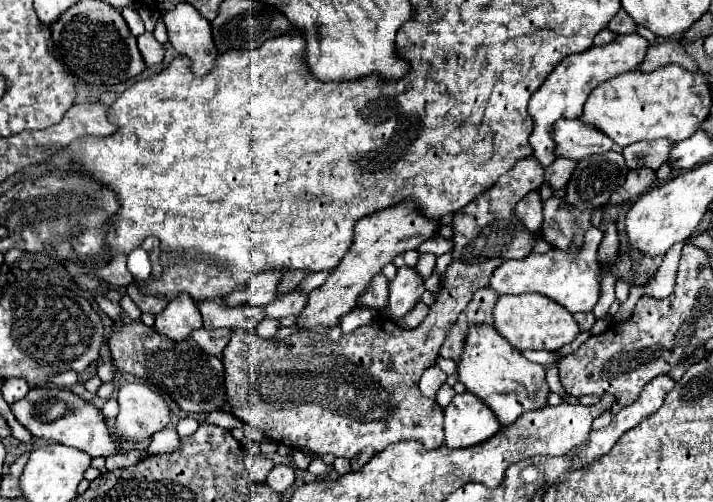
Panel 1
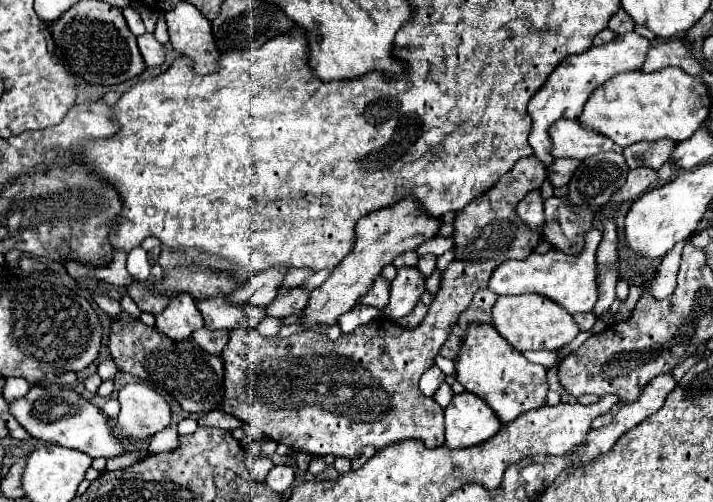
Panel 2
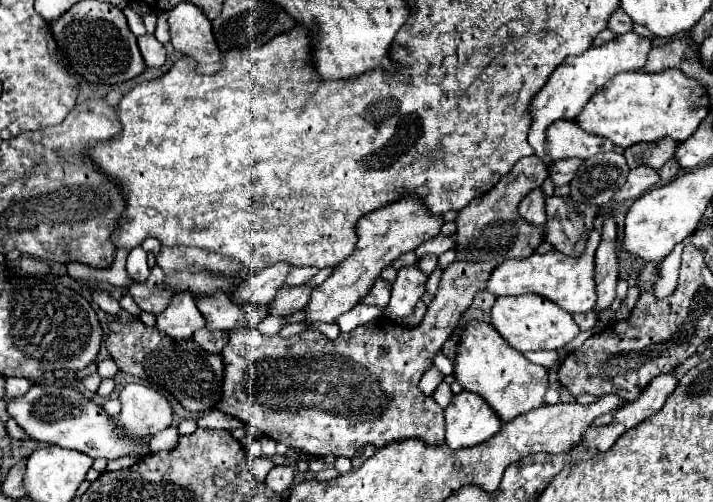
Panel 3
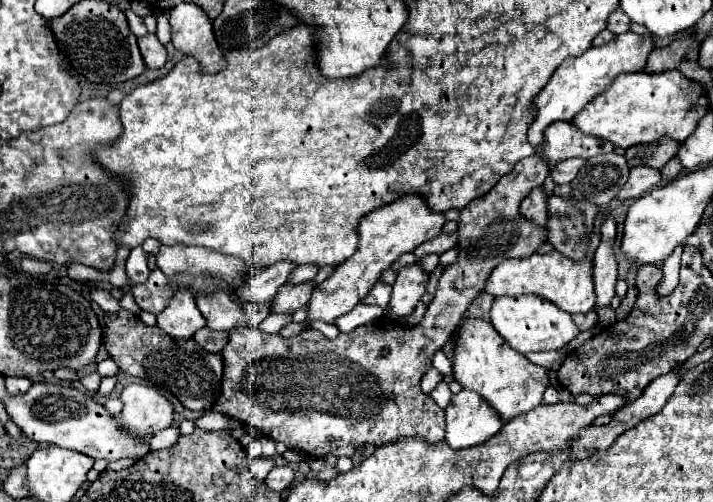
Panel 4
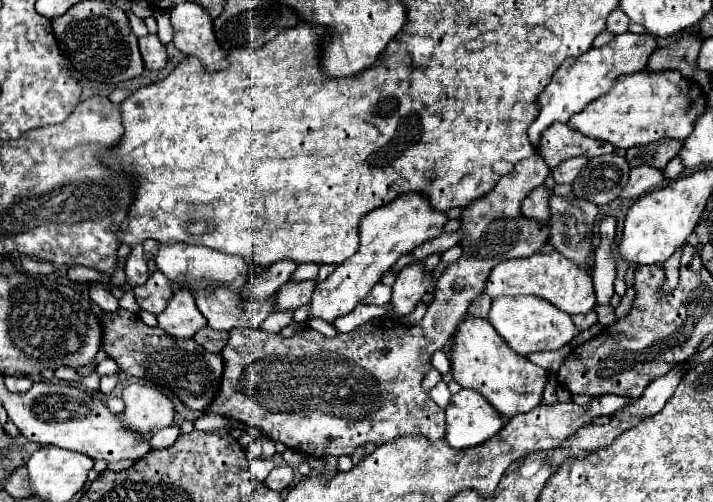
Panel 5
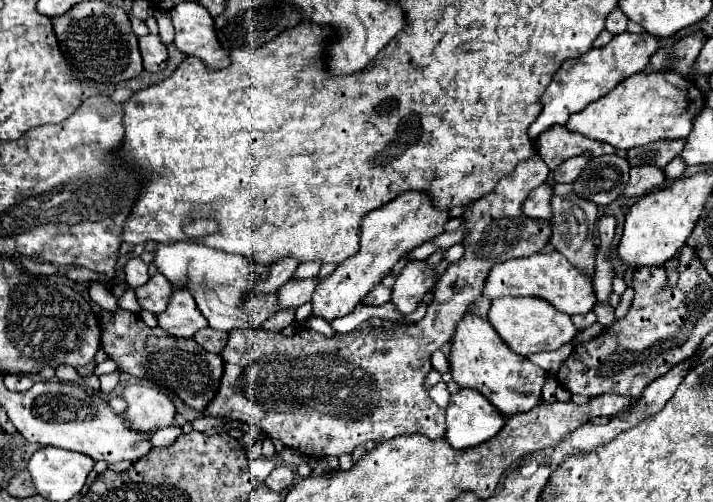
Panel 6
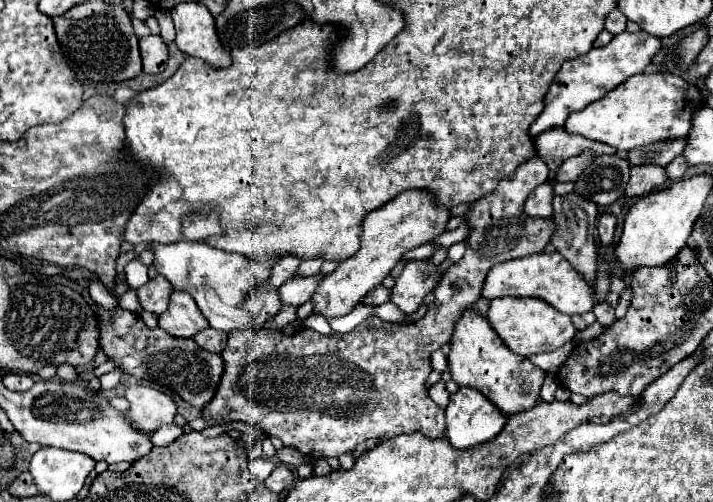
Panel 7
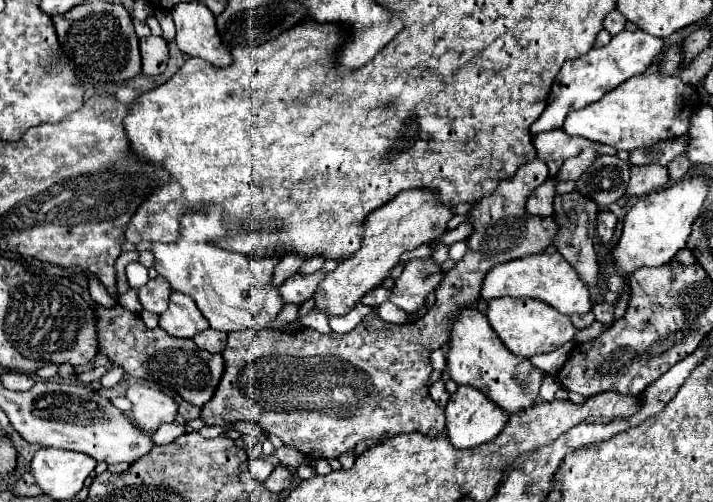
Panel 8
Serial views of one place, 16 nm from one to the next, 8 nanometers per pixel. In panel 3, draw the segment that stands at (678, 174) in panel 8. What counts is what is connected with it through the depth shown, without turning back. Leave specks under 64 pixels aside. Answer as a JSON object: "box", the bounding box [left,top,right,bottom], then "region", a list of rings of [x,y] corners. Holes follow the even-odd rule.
{"box":[660,160,682,184],"region":[[[668,160],[666,164],[664,164],[664,168],[660,170],[660,178],[662,178],[662,184],[666,184],[666,182],[670,182],[674,176],[678,176],[678,172],[680,172],[682,168],[674,162],[674,160]]]}

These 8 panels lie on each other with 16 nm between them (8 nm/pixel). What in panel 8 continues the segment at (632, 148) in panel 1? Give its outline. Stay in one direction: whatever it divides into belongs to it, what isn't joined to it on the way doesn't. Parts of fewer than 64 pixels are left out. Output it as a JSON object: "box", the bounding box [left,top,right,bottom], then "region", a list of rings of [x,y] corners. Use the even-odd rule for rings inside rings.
{"box":[630,134,690,166],"region":[[[684,134],[684,136],[656,142],[654,146],[648,146],[648,148],[638,148],[636,152],[630,152],[630,164],[632,166],[644,166],[644,164],[668,166],[676,156],[684,154],[688,140],[690,140],[690,134]]]}

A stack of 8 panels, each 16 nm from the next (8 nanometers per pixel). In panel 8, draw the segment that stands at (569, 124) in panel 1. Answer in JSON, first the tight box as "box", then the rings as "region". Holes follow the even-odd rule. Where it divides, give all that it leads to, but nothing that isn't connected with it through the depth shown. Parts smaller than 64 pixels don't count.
{"box":[532,130,616,176],"region":[[[562,130],[556,132],[540,132],[532,138],[536,156],[548,164],[550,174],[556,176],[560,166],[568,160],[578,156],[584,148],[596,148],[600,154],[616,154],[614,148],[608,148],[604,144],[592,144],[592,140],[584,140],[580,136],[564,136]]]}

